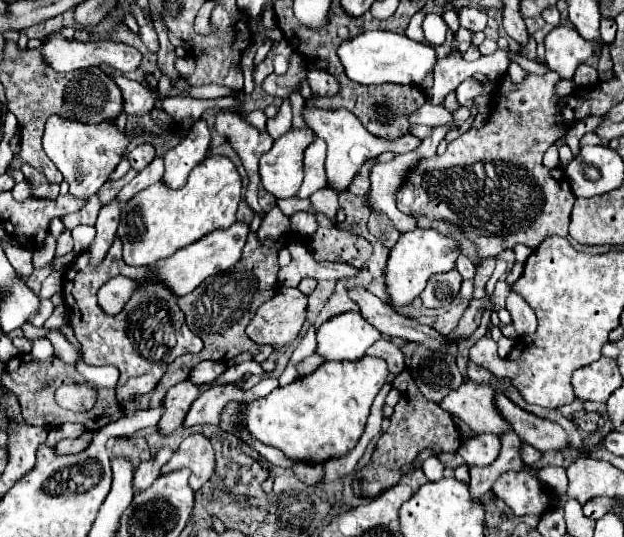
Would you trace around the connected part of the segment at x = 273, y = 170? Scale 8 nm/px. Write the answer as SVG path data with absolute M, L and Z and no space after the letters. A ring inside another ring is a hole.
M289 129L259 161L261 185L277 199L293 197L303 183L303 153L315 141L311 129Z

